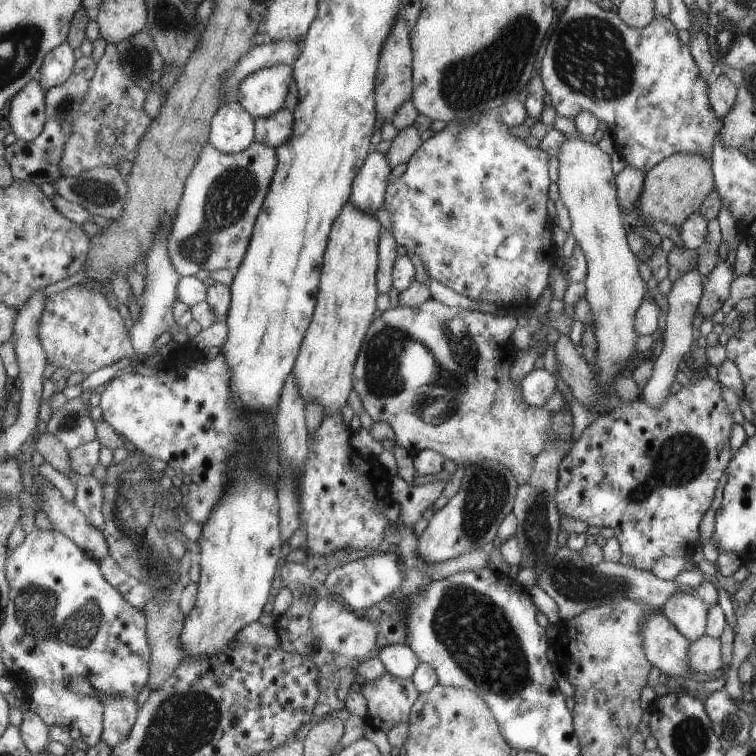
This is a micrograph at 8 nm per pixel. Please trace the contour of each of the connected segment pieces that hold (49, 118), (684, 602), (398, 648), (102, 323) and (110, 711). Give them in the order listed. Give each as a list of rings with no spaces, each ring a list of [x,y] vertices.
[[[82,56],[73,69],[73,74],[65,84],[50,88],[46,92],[46,125],[43,132],[33,140],[17,139],[12,145],[5,148],[5,158],[10,162],[14,177],[19,180],[41,184],[55,183],[61,177],[60,164],[66,149],[67,141],[71,138],[74,129],[74,120],[81,112],[82,102],[87,96],[91,81],[96,73],[98,63],[90,56]]]
[[[679,590],[660,608],[663,616],[690,642],[699,640],[705,634],[705,614],[708,610],[695,594],[687,596],[687,592]]]
[[[404,644],[383,646],[377,657],[388,674],[403,680],[410,679],[419,664],[413,650]]]
[[[81,283],[48,296],[38,333],[54,368],[63,367],[76,374],[84,372],[85,376],[135,354],[117,309],[109,306],[102,291]]]
[[[107,694],[107,698],[103,698],[103,704],[105,712],[101,741],[107,741],[107,746],[113,748],[125,740],[133,728],[138,714],[137,703],[135,698]]]

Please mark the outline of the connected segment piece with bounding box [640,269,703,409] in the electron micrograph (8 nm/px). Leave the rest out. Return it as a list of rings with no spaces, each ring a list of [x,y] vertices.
[[[695,270],[687,272],[672,284],[669,294],[666,295],[667,311],[665,312],[666,325],[663,331],[663,347],[661,353],[655,357],[652,373],[641,390],[641,400],[654,409],[664,403],[664,398],[669,394],[668,388],[674,380],[675,372],[684,357],[690,352],[695,343],[692,318],[698,308],[698,302],[702,297],[702,282],[699,273]]]

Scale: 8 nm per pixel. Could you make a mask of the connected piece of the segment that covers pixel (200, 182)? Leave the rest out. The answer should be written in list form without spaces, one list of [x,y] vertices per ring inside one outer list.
[[[255,140],[238,153],[223,153],[209,143],[202,148],[182,188],[177,214],[167,237],[166,251],[180,277],[195,274],[197,270],[227,268],[234,271],[238,268],[275,165],[275,151]]]

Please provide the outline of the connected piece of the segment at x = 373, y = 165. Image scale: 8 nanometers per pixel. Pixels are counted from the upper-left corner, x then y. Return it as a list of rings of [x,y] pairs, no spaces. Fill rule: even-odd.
[[[371,151],[350,188],[350,203],[361,212],[375,214],[382,205],[391,168],[385,153]]]

